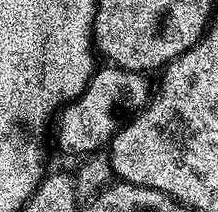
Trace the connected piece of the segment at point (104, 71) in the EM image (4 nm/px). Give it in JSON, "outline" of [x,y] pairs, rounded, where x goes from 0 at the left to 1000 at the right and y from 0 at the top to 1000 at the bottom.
{"outline":[[[528,311],[445,316],[413,368],[413,387],[394,406],[394,425],[376,425],[367,458],[330,476],[326,491],[298,491],[294,505],[275,514],[266,533],[266,580],[252,590],[252,604],[261,599],[261,689],[294,717],[335,717],[349,736],[372,731],[367,741],[381,741],[390,726],[454,722],[463,703],[509,665],[514,646],[550,618],[560,571],[573,552],[592,538],[638,528],[642,514],[679,495],[688,467],[688,396],[679,415],[679,377],[683,363],[656,340],[601,340],[596,330],[560,330]]]}

